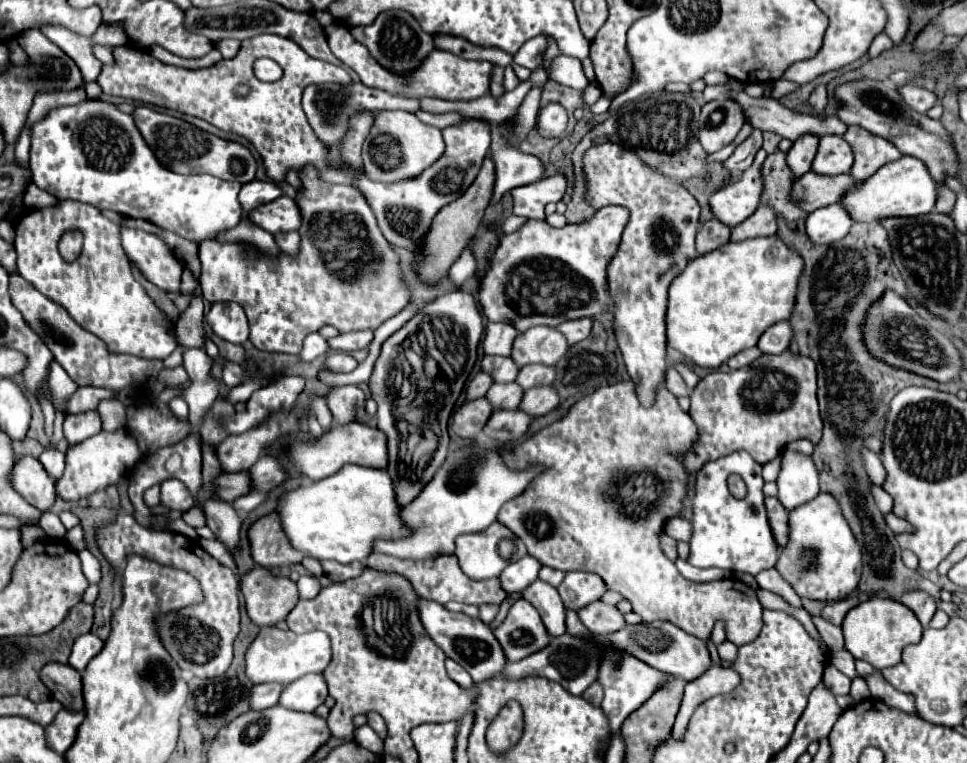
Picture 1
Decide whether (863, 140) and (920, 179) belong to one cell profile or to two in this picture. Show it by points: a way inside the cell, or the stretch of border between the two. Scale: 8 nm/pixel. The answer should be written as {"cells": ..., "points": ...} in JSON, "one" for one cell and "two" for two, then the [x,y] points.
{"cells":"two","points":[[856,185],[864,183],[879,169],[882,169],[883,165],[898,161],[902,156]]}

